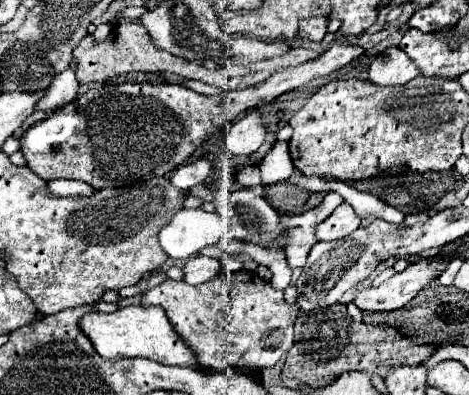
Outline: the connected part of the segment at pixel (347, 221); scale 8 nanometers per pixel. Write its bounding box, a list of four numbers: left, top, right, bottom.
[316,203,360,241]

